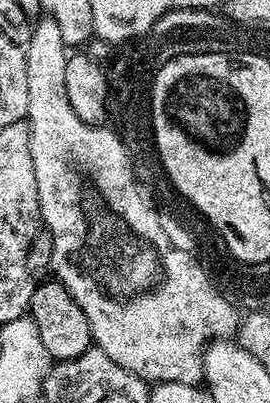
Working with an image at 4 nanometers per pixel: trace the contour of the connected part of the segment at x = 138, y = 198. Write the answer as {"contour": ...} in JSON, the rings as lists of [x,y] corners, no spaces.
{"contour":[[[39,17],[25,52],[32,168],[36,172],[42,221],[54,245],[53,277],[72,292],[84,316],[88,316],[93,345],[108,352],[120,368],[128,368],[128,372],[140,376],[147,384],[175,382],[198,386],[204,378],[202,358],[206,347],[215,340],[230,340],[237,335],[239,307],[210,283],[201,264],[188,251],[174,246],[166,235],[161,216],[134,179],[131,155],[117,133],[110,128],[106,130],[105,125],[89,126],[72,112],[64,84],[68,47],[53,18]]]}

